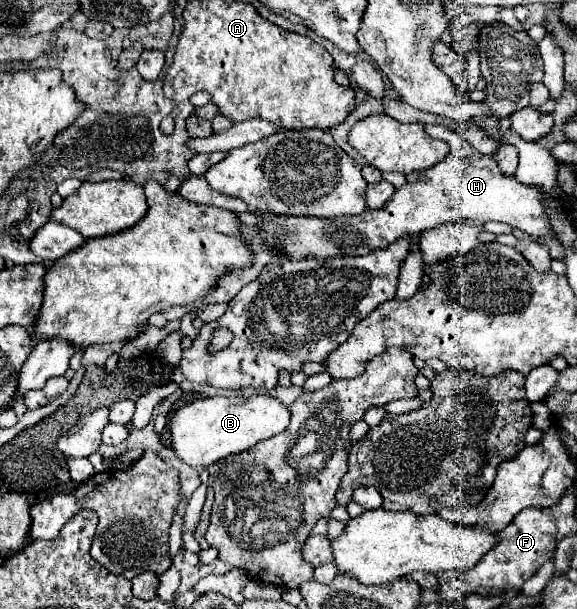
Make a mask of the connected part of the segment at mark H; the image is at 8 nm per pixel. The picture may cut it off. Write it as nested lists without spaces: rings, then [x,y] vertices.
[[[428,124],[426,128],[428,136],[436,136],[442,138],[448,146],[450,152],[444,160],[440,160],[440,164],[434,164],[432,168],[428,168],[428,172],[420,172],[420,178],[412,184],[404,184],[402,188],[398,188],[394,192],[394,196],[390,198],[390,202],[386,202],[384,208],[380,210],[366,210],[358,216],[342,216],[342,218],[306,218],[306,216],[272,216],[272,214],[262,214],[262,218],[266,220],[262,224],[262,230],[266,230],[266,244],[270,246],[278,246],[282,248],[284,254],[290,254],[292,258],[306,258],[306,256],[316,256],[316,258],[330,258],[330,256],[364,256],[376,248],[386,248],[392,242],[396,242],[402,236],[408,234],[420,234],[422,230],[428,228],[436,228],[442,224],[450,224],[450,222],[464,222],[464,220],[478,220],[478,222],[490,222],[490,220],[498,220],[498,222],[506,222],[512,228],[522,230],[524,234],[528,234],[534,240],[556,240],[556,232],[552,230],[550,222],[548,222],[548,214],[544,208],[544,200],[540,198],[540,190],[536,186],[524,186],[520,184],[514,176],[504,176],[496,164],[496,160],[492,156],[482,156],[478,154],[466,140],[462,140],[460,136],[456,136],[454,132],[450,132],[446,126],[438,126],[438,124]]]

